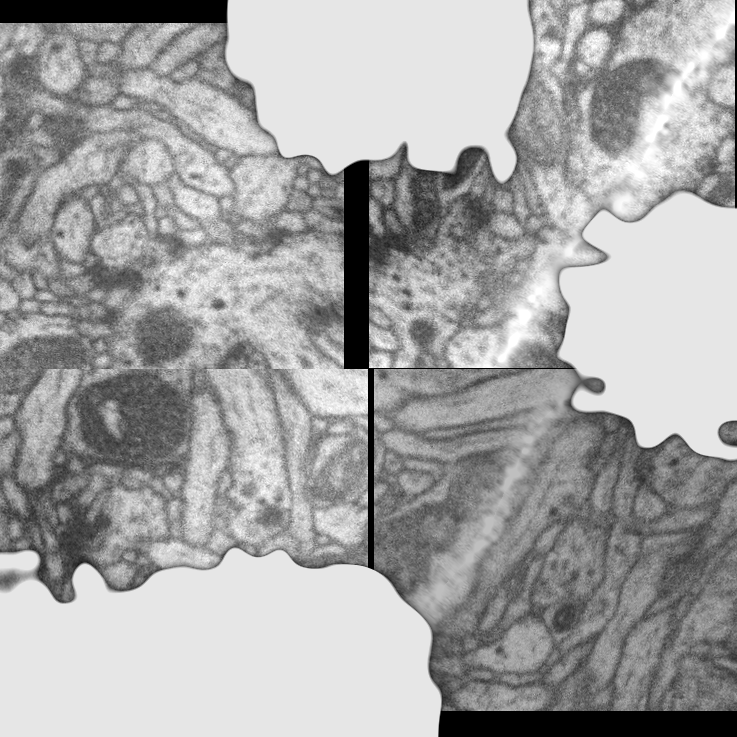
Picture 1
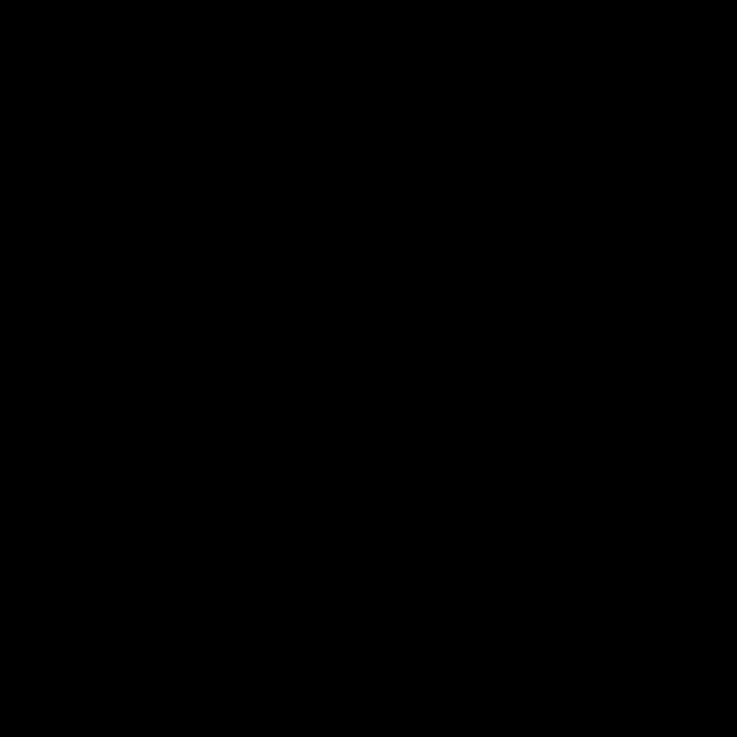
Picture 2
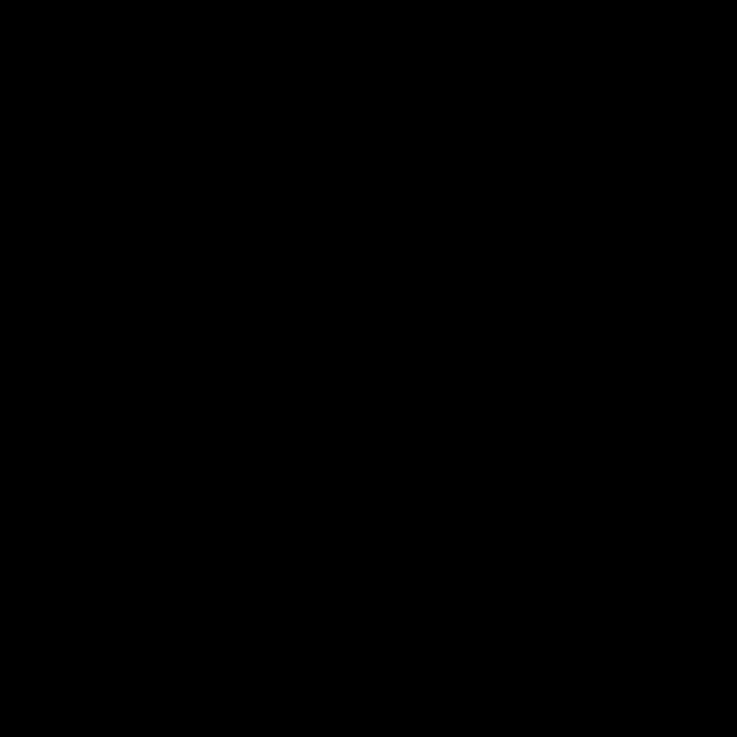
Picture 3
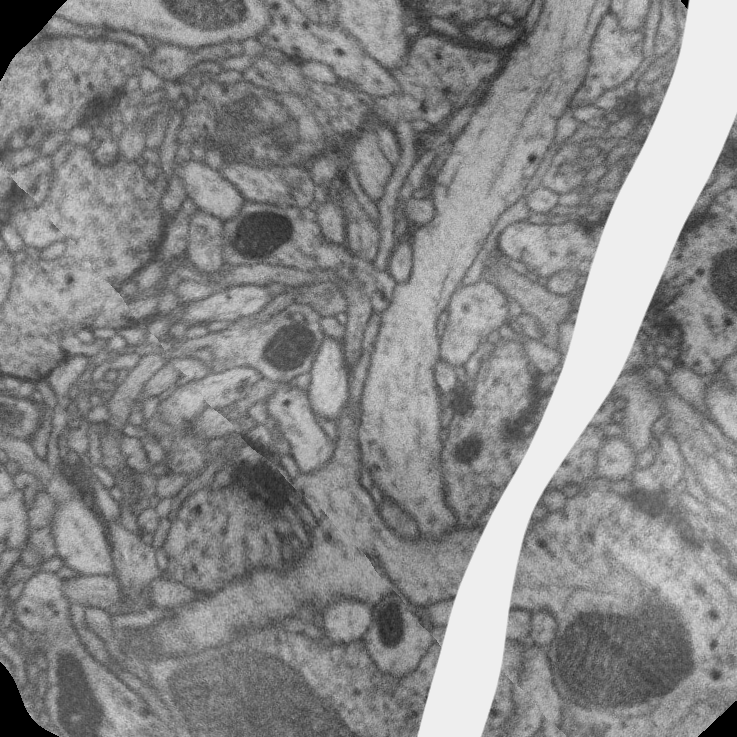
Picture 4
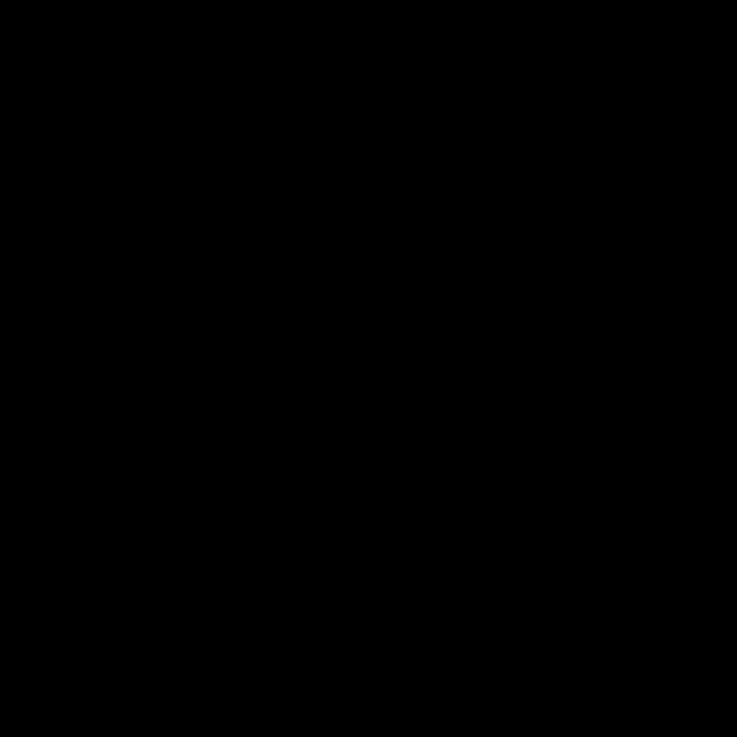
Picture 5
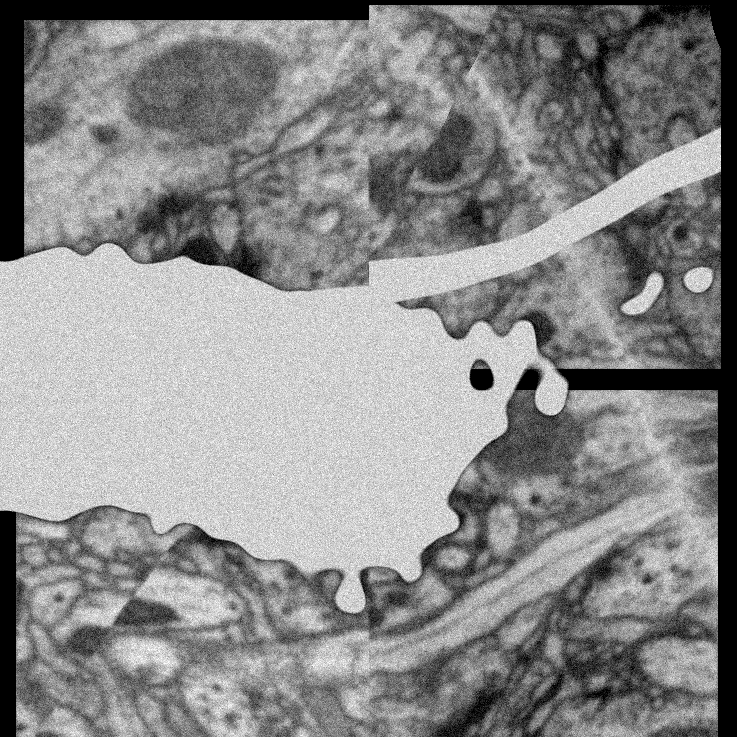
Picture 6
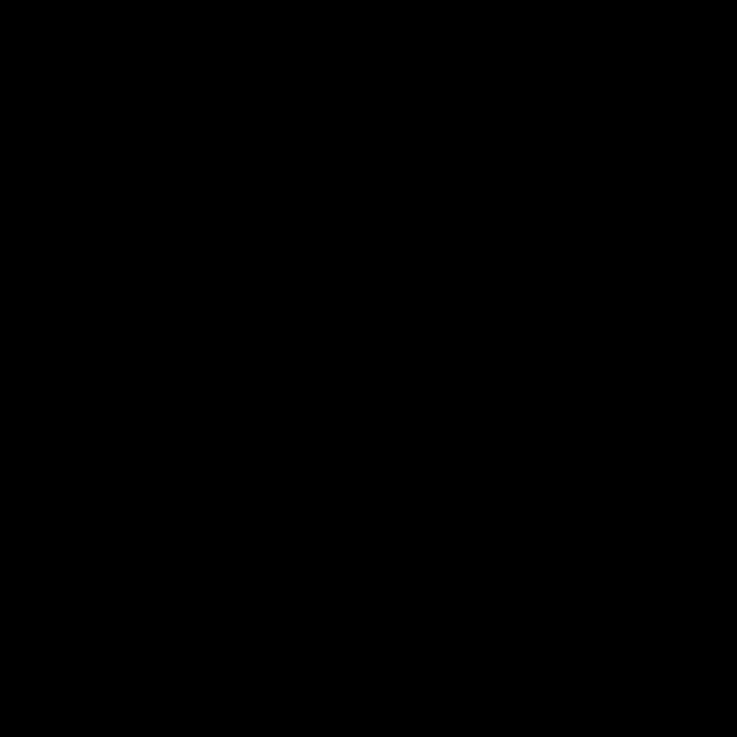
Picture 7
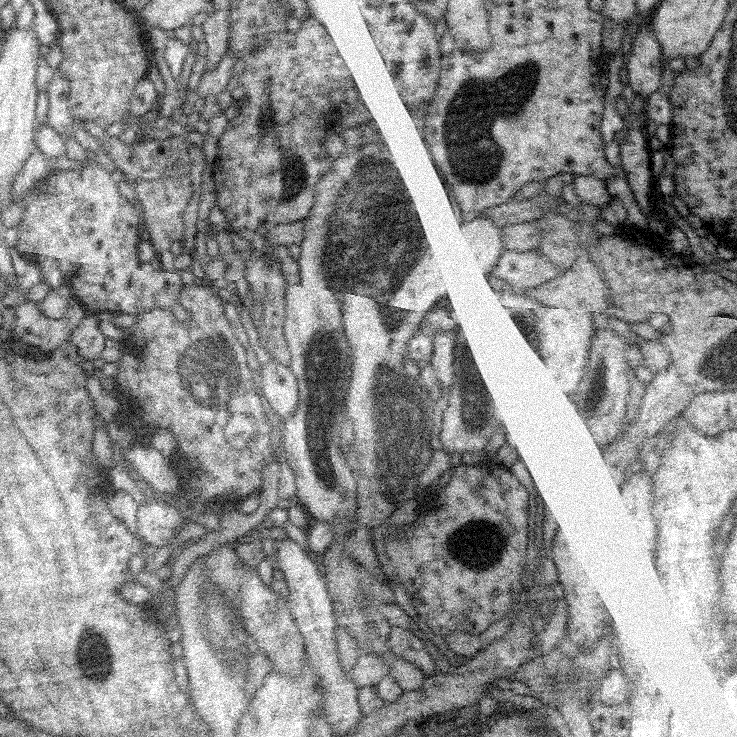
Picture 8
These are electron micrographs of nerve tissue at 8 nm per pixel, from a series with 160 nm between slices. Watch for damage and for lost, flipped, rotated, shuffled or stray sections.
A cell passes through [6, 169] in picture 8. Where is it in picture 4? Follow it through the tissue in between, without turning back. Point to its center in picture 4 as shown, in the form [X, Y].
[80, 541]

